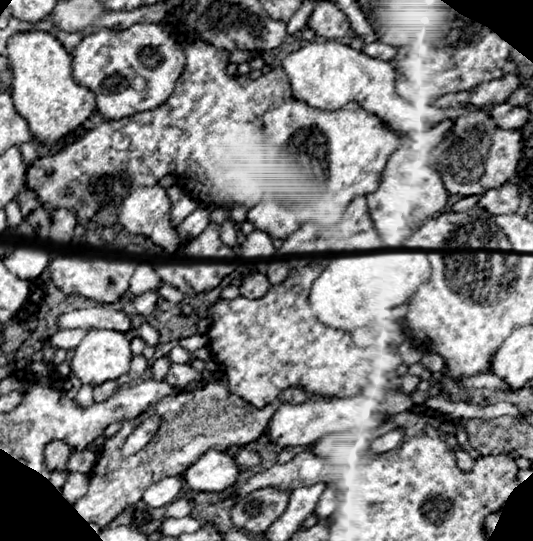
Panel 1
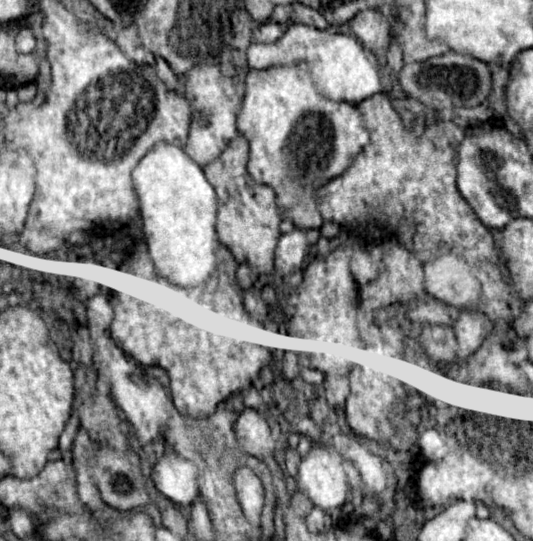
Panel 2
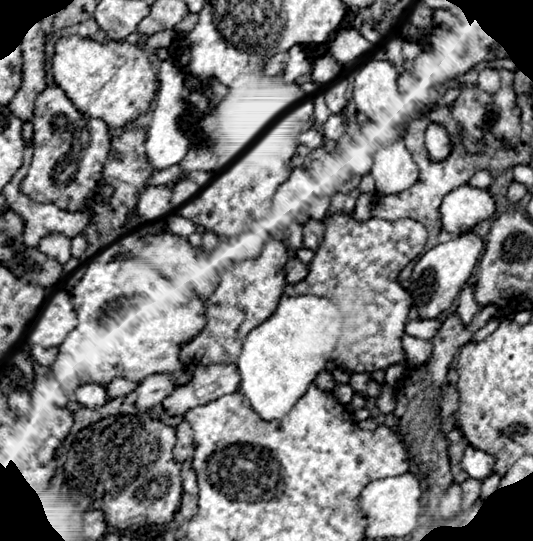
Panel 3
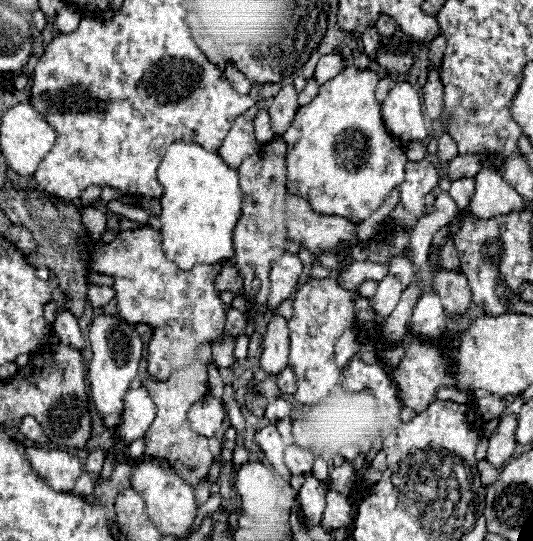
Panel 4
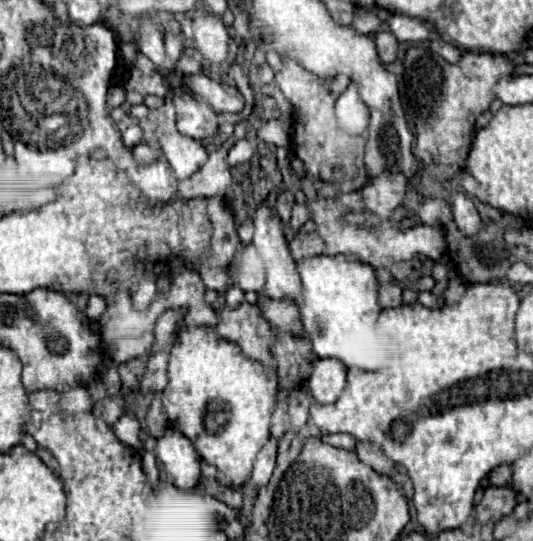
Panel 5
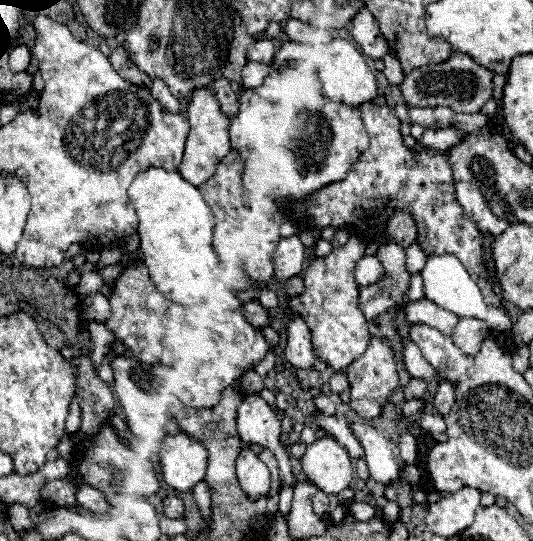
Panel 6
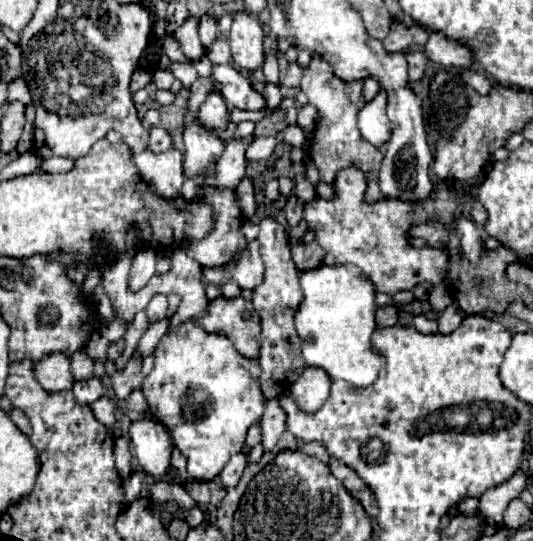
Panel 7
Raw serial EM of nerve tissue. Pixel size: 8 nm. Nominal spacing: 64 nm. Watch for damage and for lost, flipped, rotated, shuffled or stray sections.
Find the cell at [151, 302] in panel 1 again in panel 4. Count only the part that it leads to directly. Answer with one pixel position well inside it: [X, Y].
[270, 439]

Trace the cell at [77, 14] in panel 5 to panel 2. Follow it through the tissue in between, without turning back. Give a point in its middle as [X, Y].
[438, 537]

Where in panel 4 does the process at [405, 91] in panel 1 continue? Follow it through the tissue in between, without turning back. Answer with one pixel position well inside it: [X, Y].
[331, 66]

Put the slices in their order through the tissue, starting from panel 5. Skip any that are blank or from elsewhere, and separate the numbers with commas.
5, 7, 4, 3, 6, 2, 1

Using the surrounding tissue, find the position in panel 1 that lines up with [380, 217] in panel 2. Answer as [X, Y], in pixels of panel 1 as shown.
[205, 173]

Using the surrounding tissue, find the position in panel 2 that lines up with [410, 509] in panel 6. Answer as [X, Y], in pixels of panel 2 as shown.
[404, 527]

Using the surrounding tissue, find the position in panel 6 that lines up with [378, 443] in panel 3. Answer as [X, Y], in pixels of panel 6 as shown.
[52, 251]

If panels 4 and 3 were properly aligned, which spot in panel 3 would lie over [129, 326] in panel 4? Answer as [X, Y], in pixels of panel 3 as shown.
[411, 287]

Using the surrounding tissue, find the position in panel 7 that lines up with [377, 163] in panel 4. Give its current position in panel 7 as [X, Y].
[169, 390]

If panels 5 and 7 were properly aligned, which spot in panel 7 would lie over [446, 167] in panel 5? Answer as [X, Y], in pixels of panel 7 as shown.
[459, 194]

